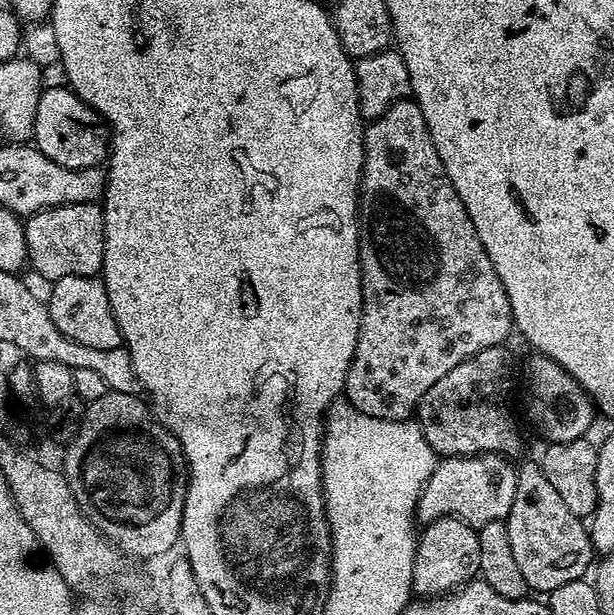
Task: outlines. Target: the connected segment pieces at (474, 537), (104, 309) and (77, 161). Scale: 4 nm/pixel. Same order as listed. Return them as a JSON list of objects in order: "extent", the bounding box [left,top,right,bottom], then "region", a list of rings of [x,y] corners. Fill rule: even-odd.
[{"extent":[412,516,480,598],"region":[[[443,516],[419,529],[412,575],[412,591],[420,598],[435,598],[455,591],[480,571],[478,532],[457,516]]]},{"extent":[46,276,123,350],"region":[[[71,276],[51,281],[52,288],[46,295],[46,303],[54,326],[76,343],[95,349],[112,350],[123,345],[118,322],[114,322],[114,310],[110,310],[110,298],[103,279],[96,276]]]},{"extent":[31,86,110,168],"region":[[[67,86],[61,88],[45,87],[40,94],[38,114],[34,114],[31,139],[34,147],[46,158],[67,168],[98,168],[108,159],[110,129],[104,118],[78,94]]]}]

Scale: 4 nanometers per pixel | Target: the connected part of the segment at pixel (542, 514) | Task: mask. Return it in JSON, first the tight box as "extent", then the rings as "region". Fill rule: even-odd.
{"extent":[506,461,593,594],"region":[[[537,461],[519,465],[514,506],[510,506],[506,523],[514,558],[522,569],[522,578],[526,578],[533,593],[547,594],[558,590],[558,586],[566,586],[566,582],[581,579],[587,573],[584,571],[593,567],[592,537],[585,521],[570,514],[566,502],[562,502],[558,490],[550,485],[550,480]]]}

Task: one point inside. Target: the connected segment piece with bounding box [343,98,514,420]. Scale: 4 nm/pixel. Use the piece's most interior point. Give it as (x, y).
(431, 298)

